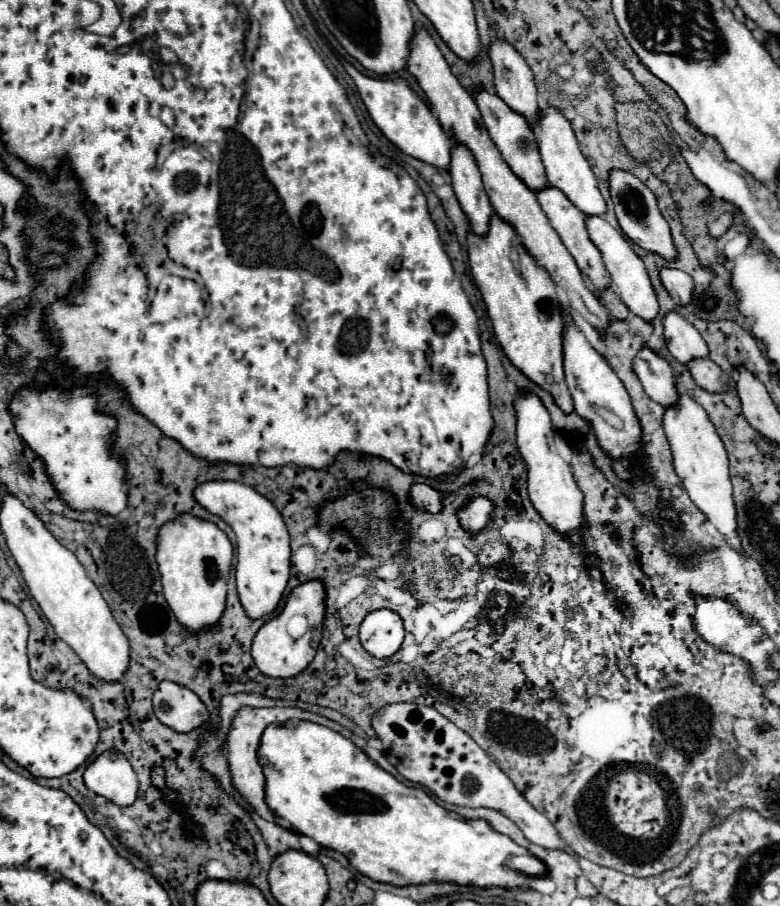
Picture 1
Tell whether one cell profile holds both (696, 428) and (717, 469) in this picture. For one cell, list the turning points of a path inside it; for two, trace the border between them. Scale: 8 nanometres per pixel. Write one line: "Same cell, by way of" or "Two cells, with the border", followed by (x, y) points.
Same cell, by way of (710, 447)

